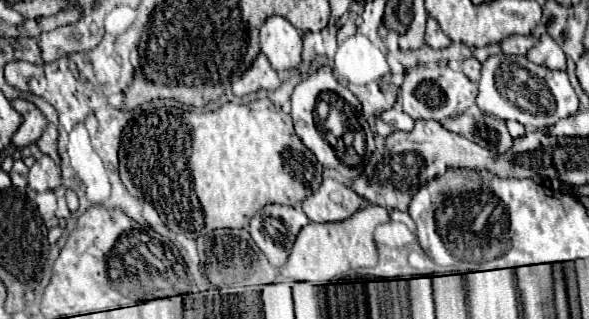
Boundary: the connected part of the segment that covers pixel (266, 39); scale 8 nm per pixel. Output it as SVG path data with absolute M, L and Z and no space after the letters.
M271 16L261 26L259 38L261 38L261 54L267 56L273 70L285 72L285 70L293 70L299 66L299 62L301 62L301 34L293 28L291 22L287 22L281 16Z

